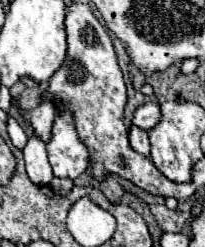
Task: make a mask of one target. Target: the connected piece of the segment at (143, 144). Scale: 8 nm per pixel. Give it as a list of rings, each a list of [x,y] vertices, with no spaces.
[[[131,126],[131,132],[129,132],[129,144],[131,144],[131,148],[133,148],[135,152],[139,152],[139,154],[143,154],[143,156],[151,156],[147,132],[143,132],[141,128]]]

